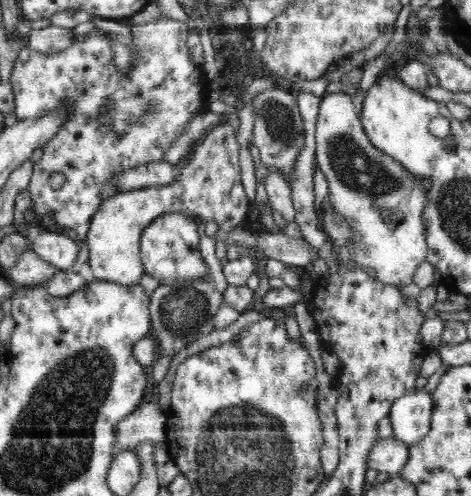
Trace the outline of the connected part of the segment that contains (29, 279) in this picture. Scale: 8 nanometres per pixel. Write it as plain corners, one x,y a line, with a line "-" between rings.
26,246
26,250
18,259
18,263
5,273
5,279
16,286
40,286
41,283
50,280
54,274
61,272
60,268
42,260
30,246

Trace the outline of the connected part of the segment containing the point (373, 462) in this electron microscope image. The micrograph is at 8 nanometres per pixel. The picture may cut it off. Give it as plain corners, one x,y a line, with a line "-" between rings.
394,437
376,440
368,454
369,469
379,471
383,477
398,475
408,463
408,448
409,445

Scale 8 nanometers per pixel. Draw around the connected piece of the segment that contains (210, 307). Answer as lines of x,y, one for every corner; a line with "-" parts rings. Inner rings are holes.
198,278
198,280
186,280
186,282
174,282
174,286
169,284
159,284
154,288
154,292
149,295
150,309
150,328
151,336
153,336
156,343
158,343
158,350
160,349
160,356
162,358
166,354
176,354
182,348
186,348
190,342
198,340
202,336
210,334
214,330
213,318
214,314
222,303
222,294
216,290
213,280
210,278

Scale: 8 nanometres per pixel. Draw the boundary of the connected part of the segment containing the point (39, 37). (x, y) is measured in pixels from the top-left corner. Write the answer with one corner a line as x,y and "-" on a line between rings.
50,25
43,30
31,30
28,48
30,52
53,56
66,51
74,44
76,44
74,41
74,30

